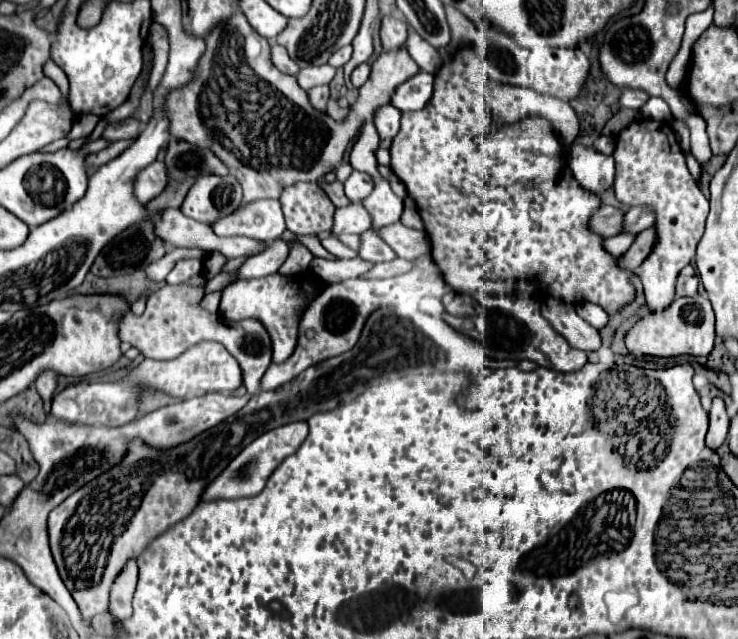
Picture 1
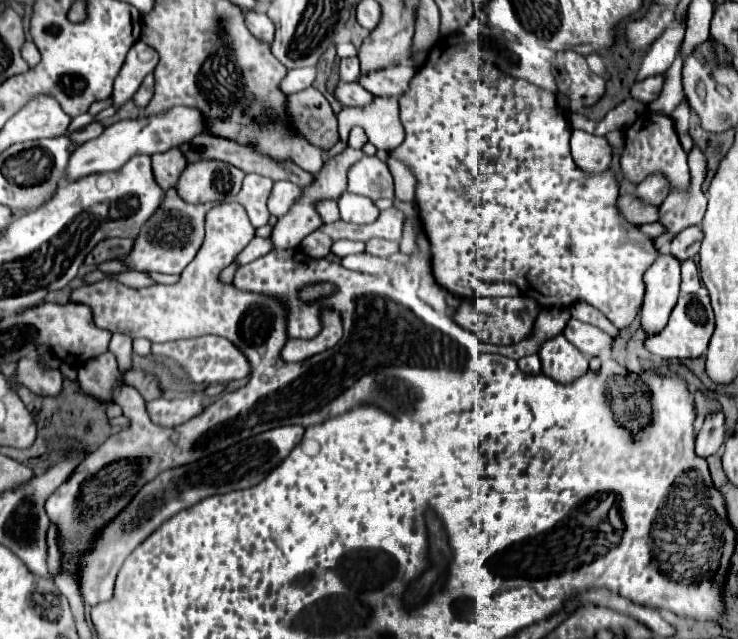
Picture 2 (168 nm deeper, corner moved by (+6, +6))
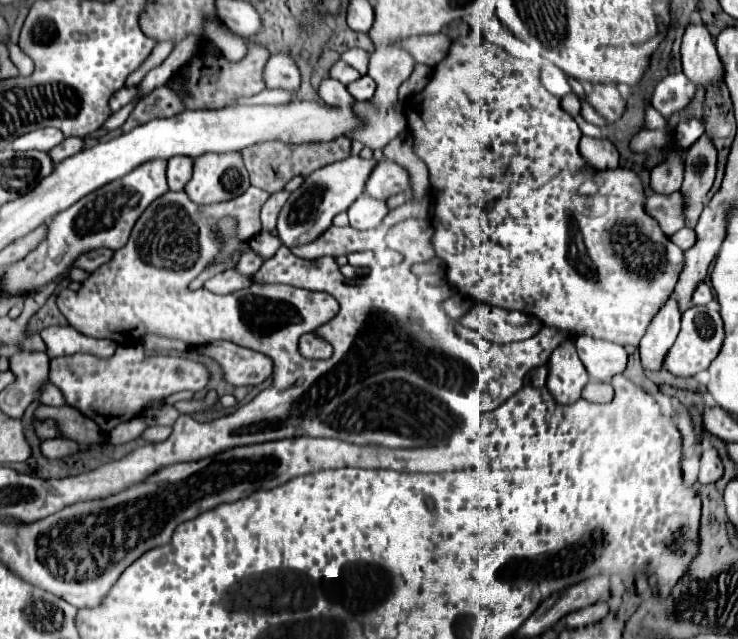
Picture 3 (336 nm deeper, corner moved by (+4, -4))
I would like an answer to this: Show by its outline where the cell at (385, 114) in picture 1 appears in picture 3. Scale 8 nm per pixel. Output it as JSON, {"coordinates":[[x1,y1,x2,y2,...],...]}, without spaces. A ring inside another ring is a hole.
{"coordinates":[[327,78,323,80,323,84,319,86,319,96,329,104,329,106,353,106,355,100,353,96,347,92,347,86,343,86,341,82]]}

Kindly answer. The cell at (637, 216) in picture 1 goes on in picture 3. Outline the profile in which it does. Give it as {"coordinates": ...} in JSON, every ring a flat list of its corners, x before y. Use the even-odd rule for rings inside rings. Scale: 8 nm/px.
{"coordinates":[[669,158,651,170,651,190,655,194,673,194,683,182,683,158]]}

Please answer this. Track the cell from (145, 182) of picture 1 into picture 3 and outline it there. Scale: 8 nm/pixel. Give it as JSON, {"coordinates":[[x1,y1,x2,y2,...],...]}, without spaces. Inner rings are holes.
{"coordinates":[[173,156,167,162,167,184,169,190,183,190,193,172,193,158]]}

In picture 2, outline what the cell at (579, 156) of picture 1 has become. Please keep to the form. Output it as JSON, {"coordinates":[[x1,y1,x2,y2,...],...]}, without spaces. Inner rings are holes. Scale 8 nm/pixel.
{"coordinates":[[573,130,571,154,575,164,585,172,603,172,611,162,611,146,607,144,607,140,585,130]]}

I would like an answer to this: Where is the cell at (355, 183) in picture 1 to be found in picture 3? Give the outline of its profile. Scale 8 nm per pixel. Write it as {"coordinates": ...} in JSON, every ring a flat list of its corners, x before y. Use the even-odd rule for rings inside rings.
{"coordinates":[[387,160,377,162,377,166,371,170,365,182,365,194,377,200,387,200,407,188,409,188,407,172,399,164]]}

